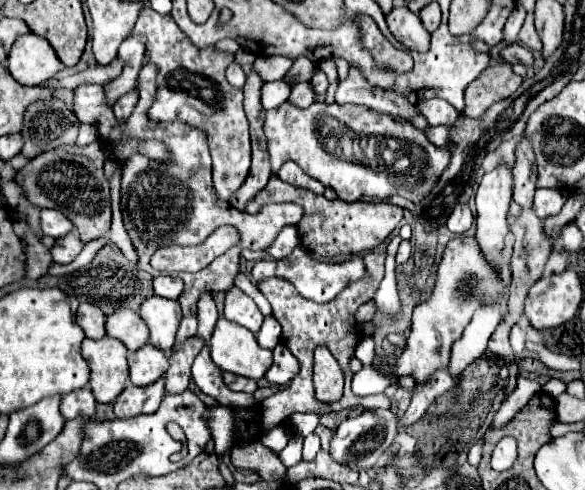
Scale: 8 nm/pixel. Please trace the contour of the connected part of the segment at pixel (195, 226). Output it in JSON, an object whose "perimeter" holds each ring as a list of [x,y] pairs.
{"perimeter":[[[145,64],[139,74],[139,102],[133,110],[133,114],[127,118],[127,122],[117,122],[111,108],[103,104],[103,86],[99,84],[81,84],[75,90],[73,98],[73,110],[81,124],[91,124],[99,132],[99,142],[107,150],[113,152],[117,146],[115,142],[123,138],[135,138],[135,140],[159,140],[169,150],[167,162],[149,160],[145,154],[131,154],[127,162],[123,162],[121,172],[121,214],[127,228],[127,234],[137,250],[137,266],[141,270],[149,272],[154,278],[156,270],[151,268],[149,258],[153,252],[161,246],[199,246],[205,242],[205,238],[223,224],[231,224],[241,232],[239,246],[233,248],[233,252],[225,252],[225,256],[219,256],[213,260],[205,270],[195,273],[180,273],[180,278],[185,282],[185,290],[177,298],[183,316],[197,316],[197,302],[201,294],[217,294],[227,292],[233,286],[233,278],[239,274],[239,258],[243,250],[267,250],[279,232],[289,226],[297,224],[301,220],[301,206],[295,204],[271,204],[263,206],[263,210],[255,216],[247,212],[239,212],[237,208],[219,202],[213,182],[211,182],[211,158],[207,148],[207,138],[201,130],[195,130],[193,126],[183,124],[153,124],[147,120],[147,110],[153,104],[155,98],[155,66]]]}

